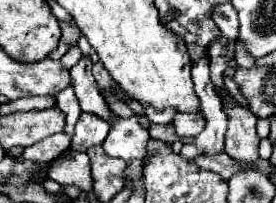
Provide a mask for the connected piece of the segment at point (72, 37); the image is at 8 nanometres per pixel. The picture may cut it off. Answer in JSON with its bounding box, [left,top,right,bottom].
[49,21,81,60]

